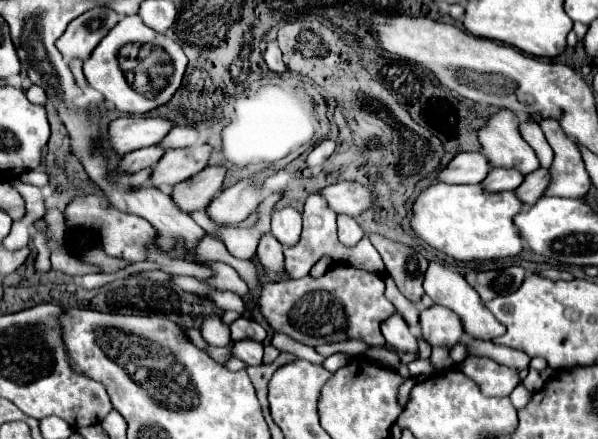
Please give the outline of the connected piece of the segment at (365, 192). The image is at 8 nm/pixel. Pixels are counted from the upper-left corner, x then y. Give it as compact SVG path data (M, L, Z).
M338 182L338 184L326 186L322 192L328 204L332 204L336 214L344 212L354 218L360 216L364 210L368 210L374 198L374 186L360 184L360 182Z

